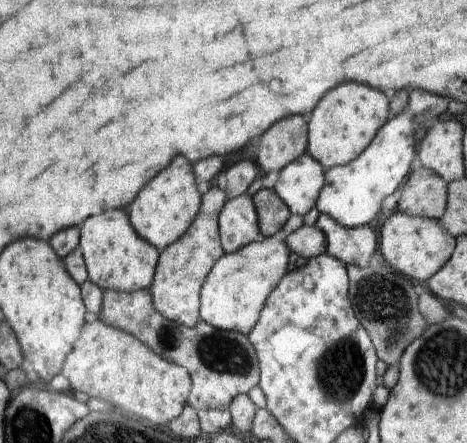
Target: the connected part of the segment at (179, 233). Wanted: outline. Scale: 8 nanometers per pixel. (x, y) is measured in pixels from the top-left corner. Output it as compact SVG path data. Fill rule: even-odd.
M176 156L172 164L154 176L154 184L134 200L134 208L130 208L129 220L136 232L152 244L160 254L164 248L177 242L190 227L198 215L201 206L201 195L197 190L195 177L192 176L192 166L184 156Z

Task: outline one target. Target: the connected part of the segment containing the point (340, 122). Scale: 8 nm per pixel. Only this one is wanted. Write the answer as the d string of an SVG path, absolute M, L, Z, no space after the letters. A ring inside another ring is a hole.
M346 82L322 96L307 123L307 153L324 168L355 160L370 145L378 130L390 119L388 100L382 92L356 82Z

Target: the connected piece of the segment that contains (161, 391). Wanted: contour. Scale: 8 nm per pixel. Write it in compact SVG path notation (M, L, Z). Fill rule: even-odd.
M93 317L82 328L81 336L74 344L73 351L65 360L65 368L61 373L70 381L70 391L81 391L89 397L102 399L116 410L134 414L136 418L150 420L156 426L166 426L176 419L187 405L191 386L191 377L186 368L170 363L162 356L155 354L144 342L129 333L106 325L101 318Z

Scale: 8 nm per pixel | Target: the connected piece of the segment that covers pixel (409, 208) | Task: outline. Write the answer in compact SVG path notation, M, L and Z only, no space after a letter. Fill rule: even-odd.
M414 168L402 188L397 207L399 212L440 219L446 206L447 183L428 168Z

